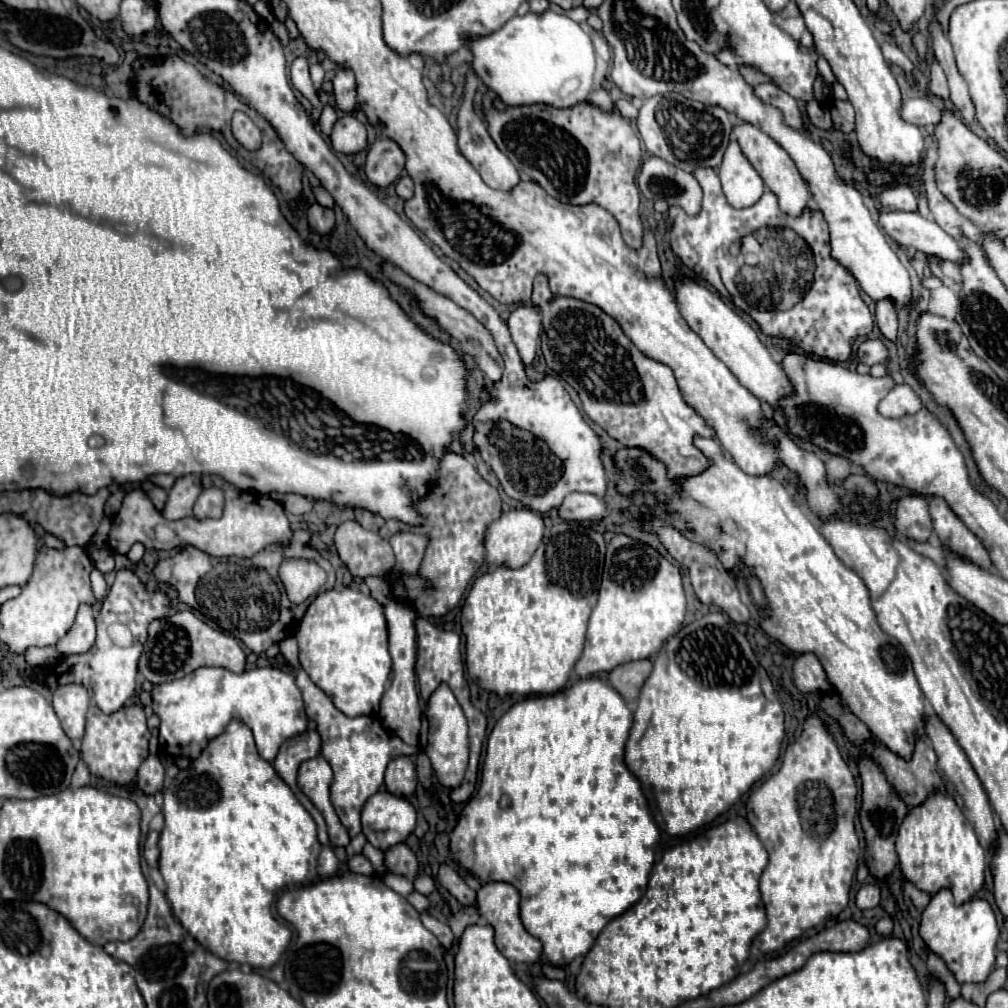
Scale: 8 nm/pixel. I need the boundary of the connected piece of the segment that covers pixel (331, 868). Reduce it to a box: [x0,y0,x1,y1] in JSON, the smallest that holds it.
[317,847,339,877]

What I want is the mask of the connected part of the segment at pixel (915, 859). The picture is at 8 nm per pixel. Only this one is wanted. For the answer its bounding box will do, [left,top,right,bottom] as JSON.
[897,791,987,905]

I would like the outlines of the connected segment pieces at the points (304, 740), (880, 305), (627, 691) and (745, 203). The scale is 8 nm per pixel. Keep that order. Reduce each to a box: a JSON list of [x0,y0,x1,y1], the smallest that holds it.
[[273,731,321,791],[875,299,897,341],[609,659,651,703],[719,139,763,209]]

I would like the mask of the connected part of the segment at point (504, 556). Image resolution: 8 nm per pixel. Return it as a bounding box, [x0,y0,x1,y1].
[485,509,545,567]

